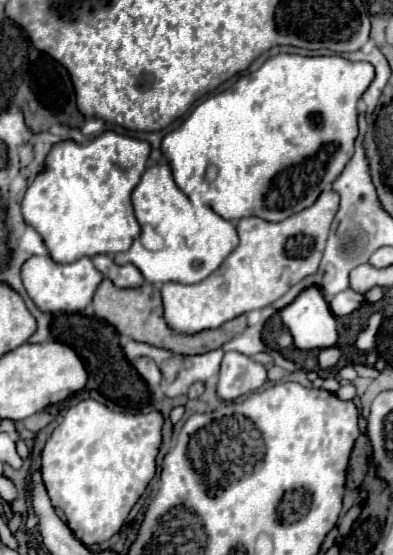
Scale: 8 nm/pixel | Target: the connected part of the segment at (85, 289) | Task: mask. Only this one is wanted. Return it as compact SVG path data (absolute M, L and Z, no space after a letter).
M31 256L21 266L21 278L27 294L31 294L31 300L39 310L75 314L91 304L91 298L103 280L103 274L93 266L91 258L81 258L71 264L57 264L49 256Z

